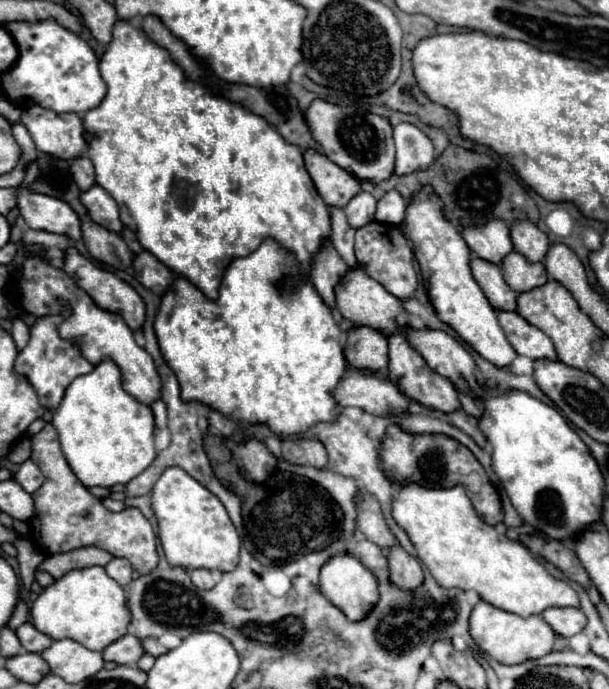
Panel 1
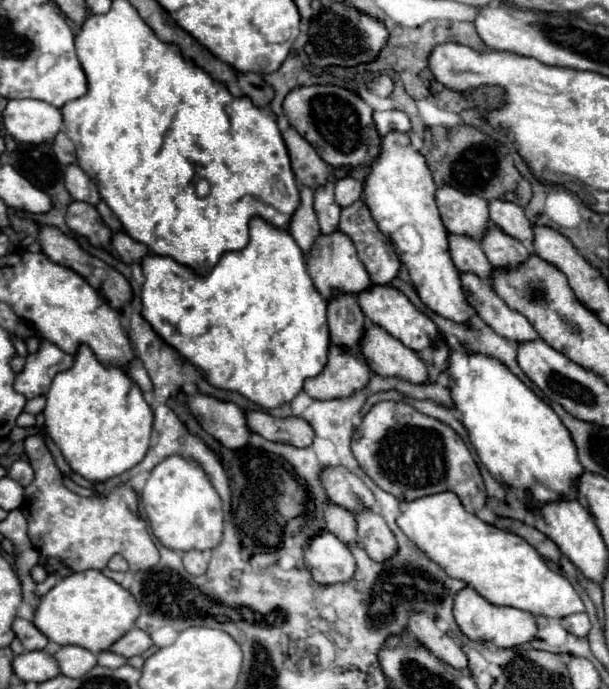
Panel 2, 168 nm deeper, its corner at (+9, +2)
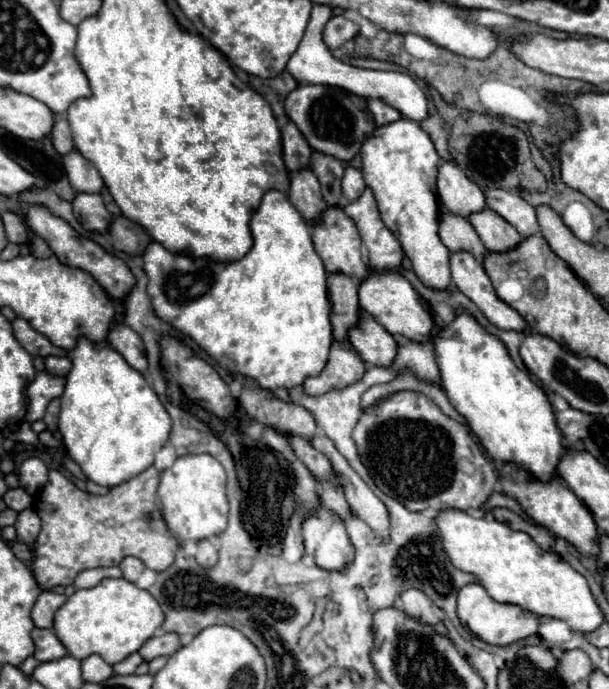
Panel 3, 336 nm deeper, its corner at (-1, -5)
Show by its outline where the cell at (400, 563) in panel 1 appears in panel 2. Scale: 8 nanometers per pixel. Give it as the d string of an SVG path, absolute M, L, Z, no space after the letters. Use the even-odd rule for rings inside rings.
M374 510L356 512L356 522L358 522L360 544L372 560L382 562L398 552L394 534L390 532L386 522Z

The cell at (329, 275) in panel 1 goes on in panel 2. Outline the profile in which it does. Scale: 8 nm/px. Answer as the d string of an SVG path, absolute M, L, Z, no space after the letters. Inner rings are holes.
M300 188L300 200L302 200L302 204L294 212L292 222L288 226L292 238L296 240L296 244L300 246L300 250L306 256L310 254L310 248L314 248L318 236L322 234L320 228L318 228L316 214L312 210L312 196L314 196L314 192L310 188Z

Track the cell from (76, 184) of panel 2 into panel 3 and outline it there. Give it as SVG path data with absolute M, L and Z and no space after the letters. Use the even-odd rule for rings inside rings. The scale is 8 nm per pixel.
M72 149L68 155L62 155L62 165L70 179L70 185L78 193L100 193L104 181L100 179L96 167L92 167L92 163L88 163L80 151Z

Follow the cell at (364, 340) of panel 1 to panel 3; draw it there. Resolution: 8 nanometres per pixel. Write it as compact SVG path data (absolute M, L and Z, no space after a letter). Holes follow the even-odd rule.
M344 273L328 275L328 295L332 303L334 339L346 339L350 327L358 321L358 279Z

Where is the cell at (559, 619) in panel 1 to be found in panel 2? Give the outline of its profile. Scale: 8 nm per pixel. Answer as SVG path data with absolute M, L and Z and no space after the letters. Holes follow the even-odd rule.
M570 614L570 616L562 618L560 624L564 630L568 630L574 636L586 636L590 630L590 620L586 614Z

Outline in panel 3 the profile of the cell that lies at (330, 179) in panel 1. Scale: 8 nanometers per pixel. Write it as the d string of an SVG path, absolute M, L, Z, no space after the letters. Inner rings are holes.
M286 123L280 127L282 135L282 159L288 171L298 171L304 167L310 167L310 155L312 149L308 147L306 139L300 135L298 127L294 123Z

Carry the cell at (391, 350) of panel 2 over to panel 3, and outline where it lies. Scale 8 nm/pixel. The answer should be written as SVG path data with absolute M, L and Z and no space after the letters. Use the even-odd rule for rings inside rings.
M364 309L358 311L358 323L348 329L348 341L362 361L378 367L390 365L398 349L394 337Z

